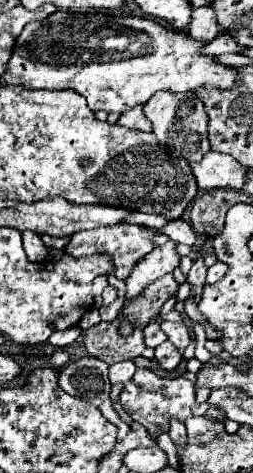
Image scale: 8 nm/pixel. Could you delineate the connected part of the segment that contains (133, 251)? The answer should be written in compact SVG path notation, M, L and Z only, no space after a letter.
M121 223L121 225L115 225L115 227L105 227L105 229L95 229L95 231L77 231L75 235L69 237L69 243L65 245L63 251L73 255L73 257L87 257L87 255L97 255L97 253L109 255L111 263L115 267L115 277L125 279L131 273L133 265L143 255L147 255L151 249L155 249L155 245L153 245L155 235L159 235L159 233L153 227Z

